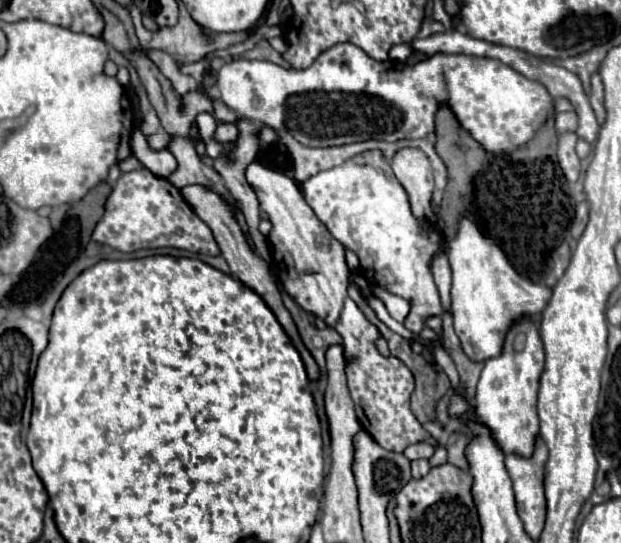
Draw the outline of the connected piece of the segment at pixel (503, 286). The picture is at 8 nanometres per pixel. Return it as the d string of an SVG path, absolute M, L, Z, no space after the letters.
M467 215L461 217L457 235L447 243L445 255L453 271L451 311L455 333L459 335L465 353L473 361L497 357L513 321L521 315L531 315L533 321L537 321L551 297L551 289L521 277L507 261L503 249L491 237L483 235Z

